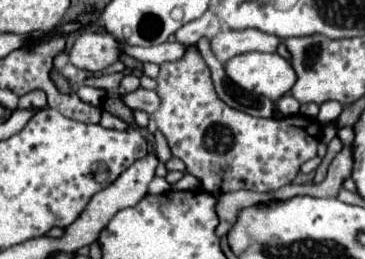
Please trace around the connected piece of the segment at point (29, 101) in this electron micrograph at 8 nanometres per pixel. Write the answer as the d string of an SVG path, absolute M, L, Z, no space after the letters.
M30 91L20 97L20 109L44 109L46 107L46 95L44 91Z

